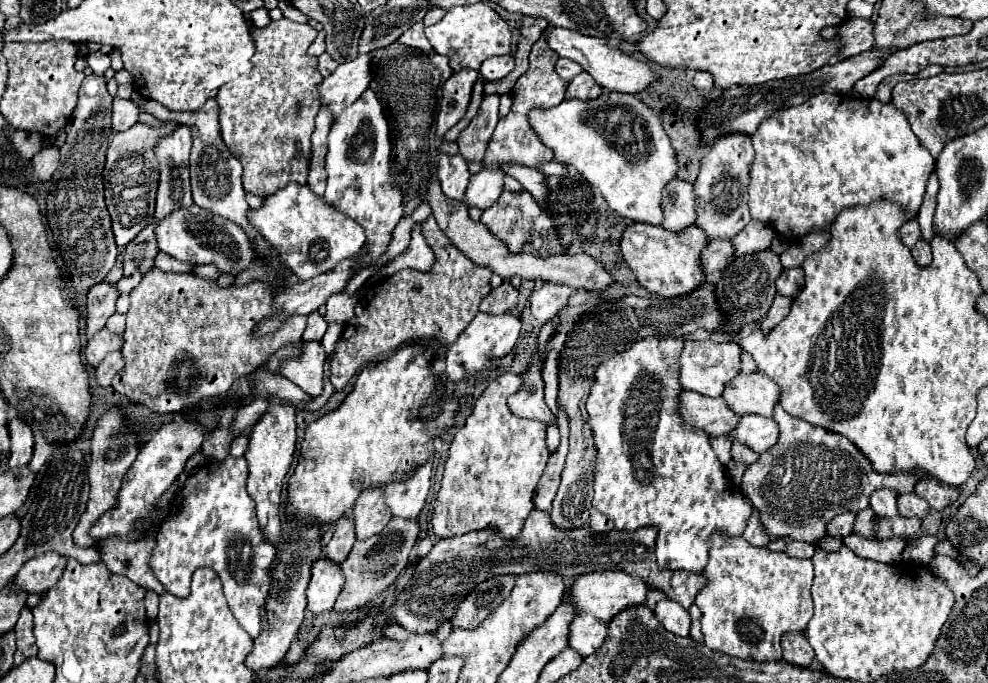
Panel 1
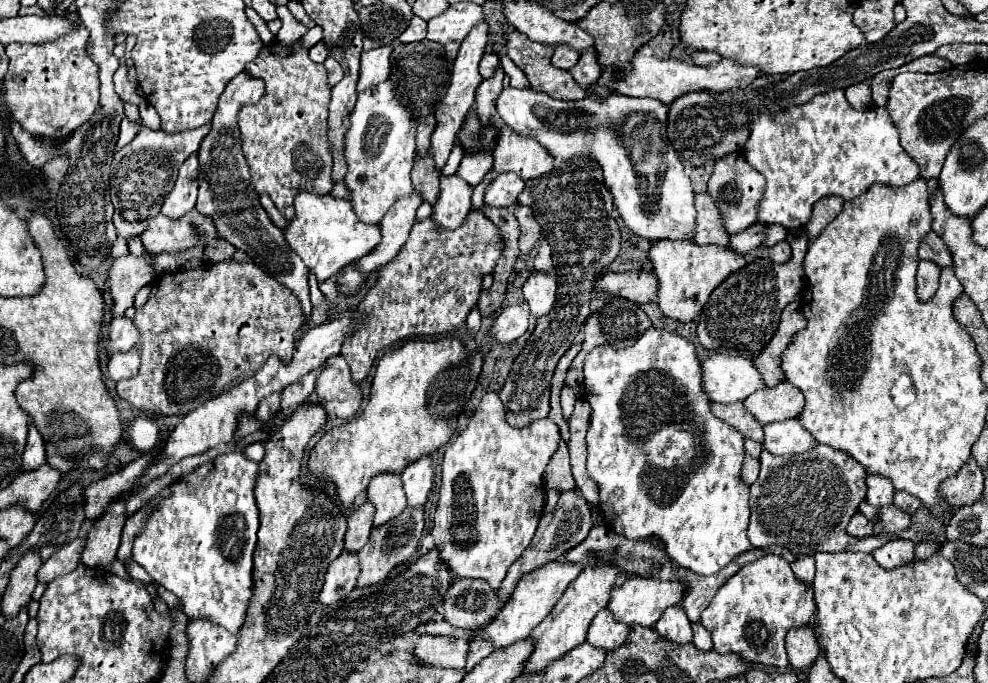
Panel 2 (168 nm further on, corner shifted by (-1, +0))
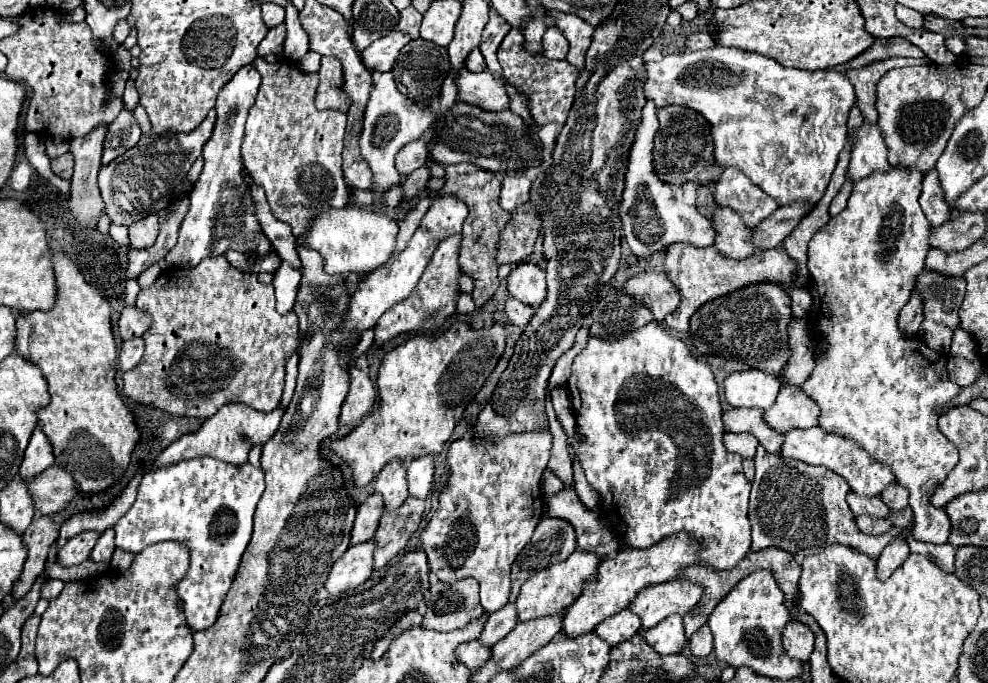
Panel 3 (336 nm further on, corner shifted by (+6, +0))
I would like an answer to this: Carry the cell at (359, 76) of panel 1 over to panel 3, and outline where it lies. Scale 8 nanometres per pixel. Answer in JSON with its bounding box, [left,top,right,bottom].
[363,31,411,71]

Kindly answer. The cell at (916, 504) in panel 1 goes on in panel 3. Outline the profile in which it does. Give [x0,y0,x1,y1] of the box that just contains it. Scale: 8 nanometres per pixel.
[881,483,909,511]

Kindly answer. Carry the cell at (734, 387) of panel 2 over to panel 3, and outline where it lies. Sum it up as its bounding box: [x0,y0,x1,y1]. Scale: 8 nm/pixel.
[725,369,781,407]

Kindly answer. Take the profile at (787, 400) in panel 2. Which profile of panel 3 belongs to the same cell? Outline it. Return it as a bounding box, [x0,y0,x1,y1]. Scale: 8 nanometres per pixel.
[765,385,819,433]

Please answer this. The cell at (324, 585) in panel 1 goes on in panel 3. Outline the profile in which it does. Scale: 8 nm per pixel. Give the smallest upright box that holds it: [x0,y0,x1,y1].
[325,539,375,595]

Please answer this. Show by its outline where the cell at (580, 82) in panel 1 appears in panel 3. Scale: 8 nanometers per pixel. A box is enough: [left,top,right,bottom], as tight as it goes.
[547,11,595,69]

